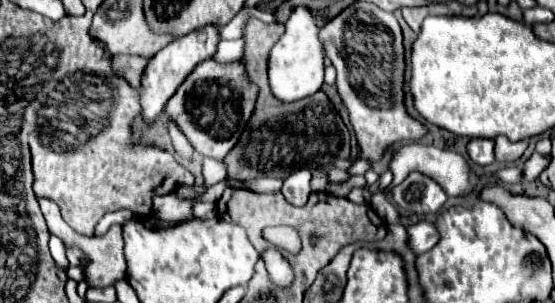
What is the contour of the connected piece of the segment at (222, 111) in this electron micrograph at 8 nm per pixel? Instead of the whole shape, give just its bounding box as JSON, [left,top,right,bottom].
[165,60,257,160]

